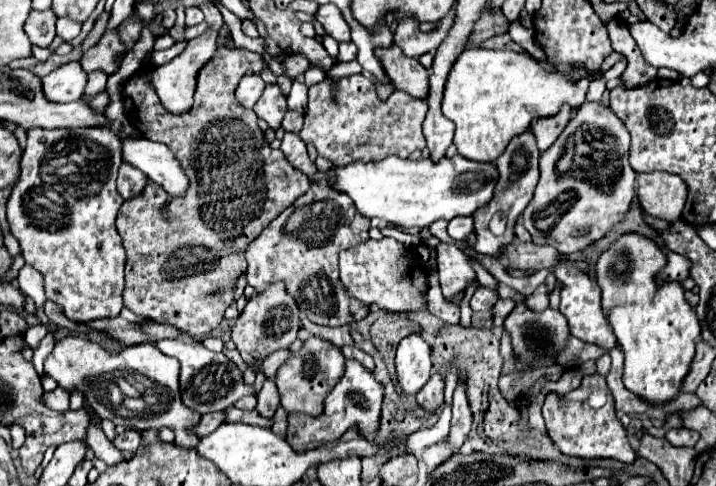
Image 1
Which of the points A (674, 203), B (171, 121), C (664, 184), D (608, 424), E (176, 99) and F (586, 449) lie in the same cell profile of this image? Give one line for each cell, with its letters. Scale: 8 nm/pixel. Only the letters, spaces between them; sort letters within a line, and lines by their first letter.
A C
B
D F
E

